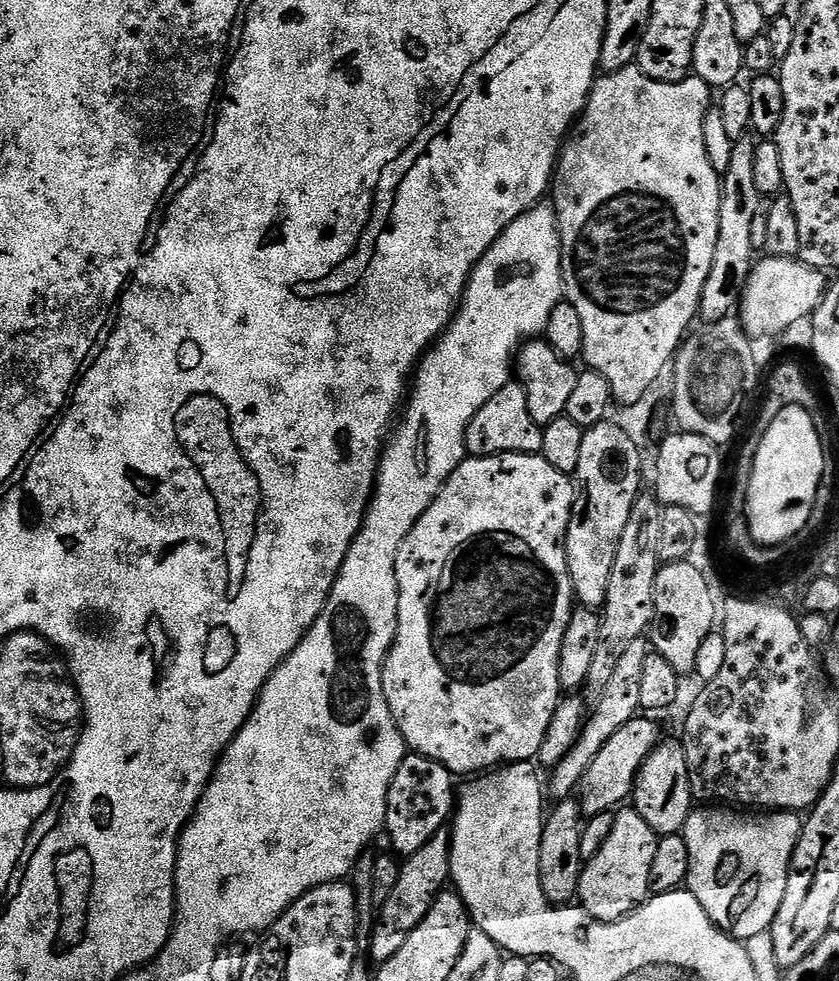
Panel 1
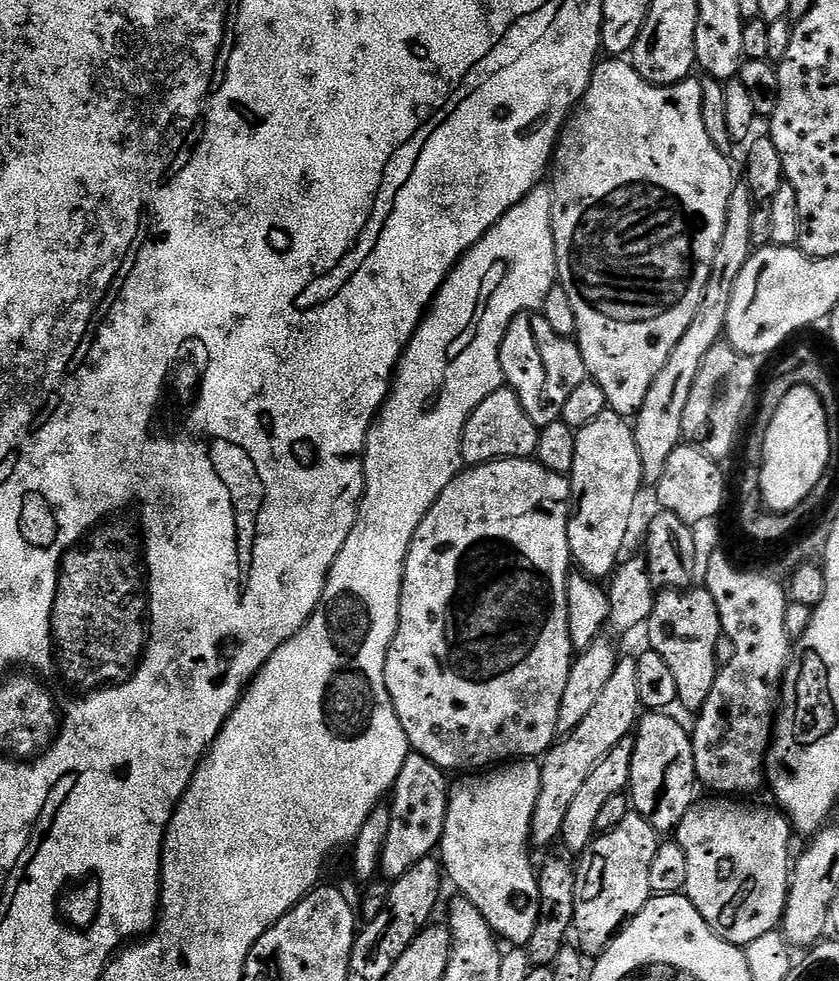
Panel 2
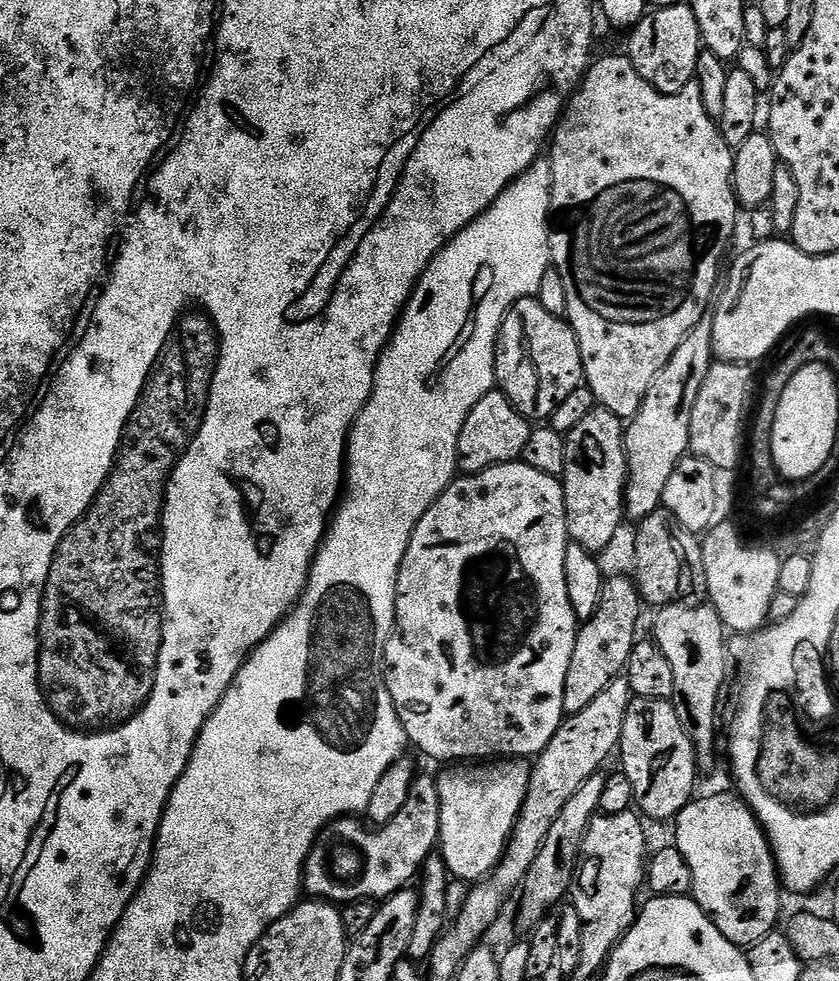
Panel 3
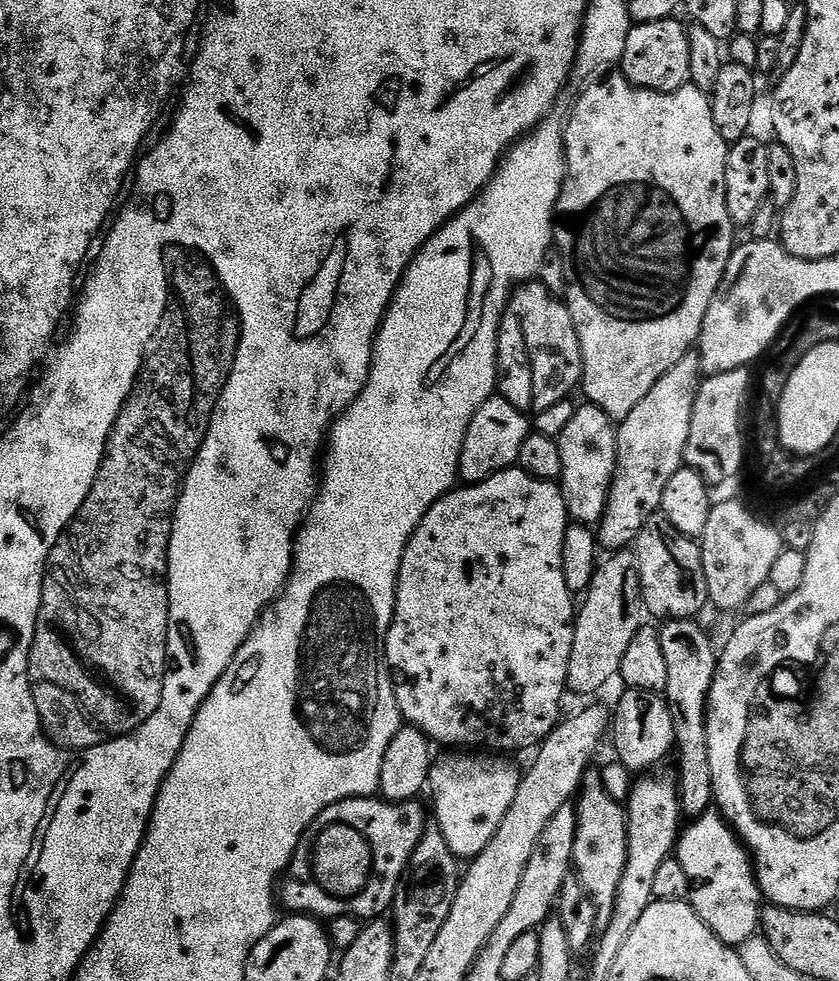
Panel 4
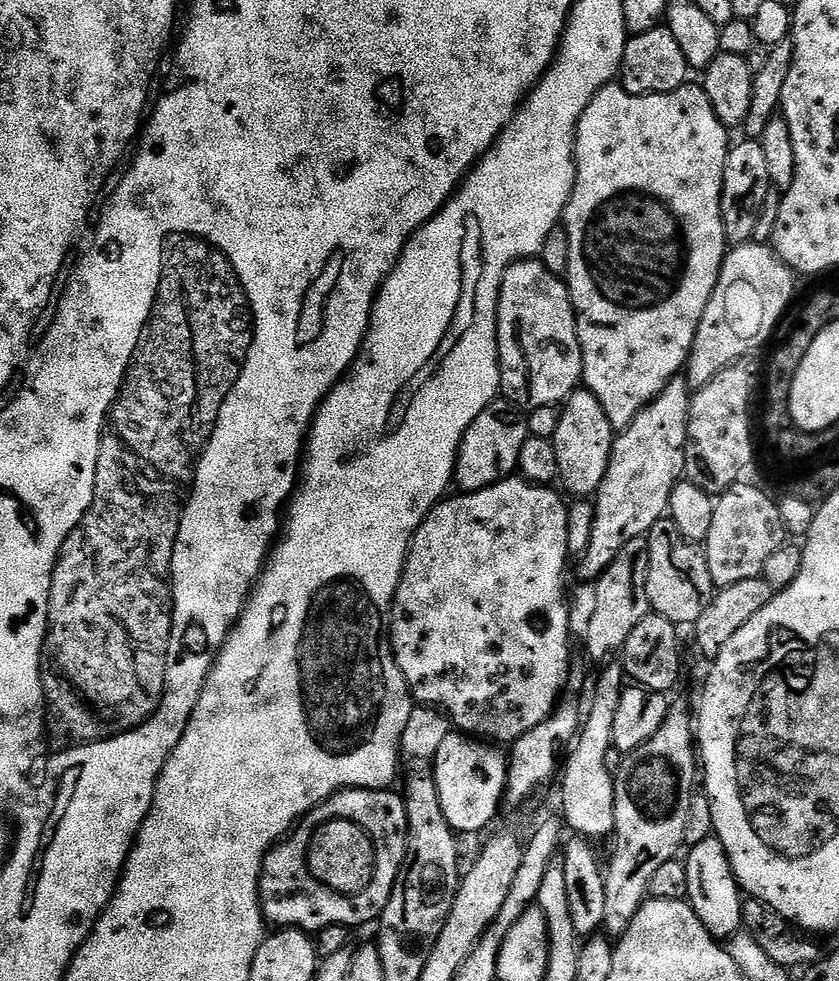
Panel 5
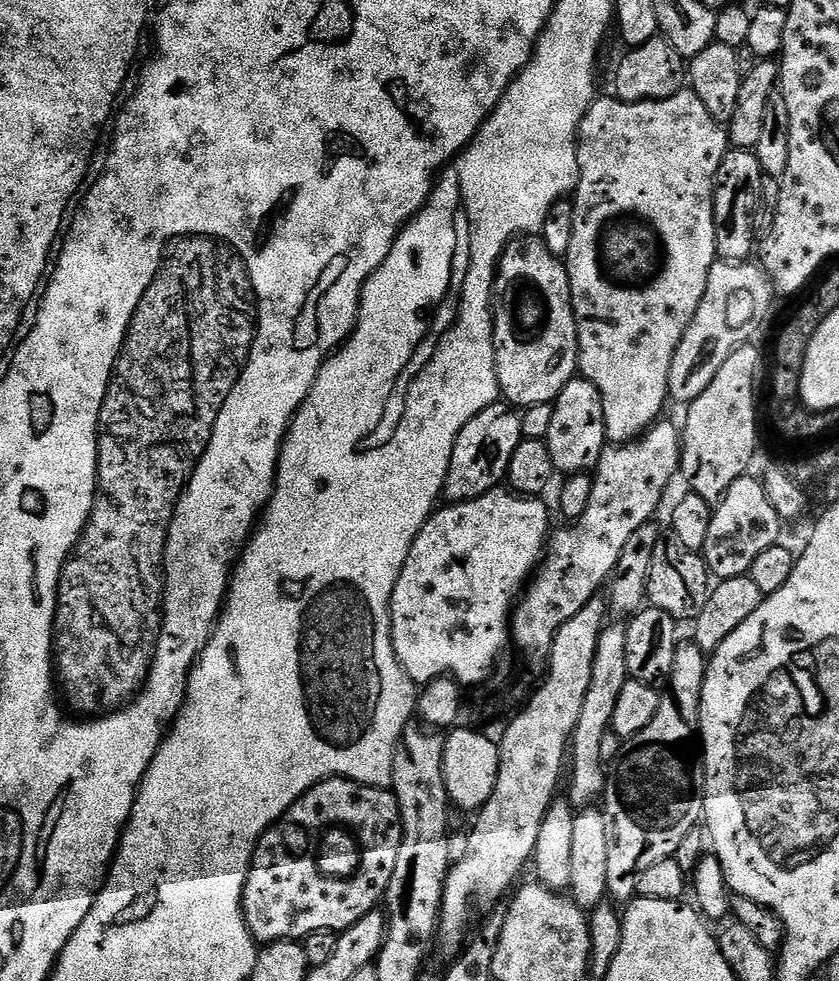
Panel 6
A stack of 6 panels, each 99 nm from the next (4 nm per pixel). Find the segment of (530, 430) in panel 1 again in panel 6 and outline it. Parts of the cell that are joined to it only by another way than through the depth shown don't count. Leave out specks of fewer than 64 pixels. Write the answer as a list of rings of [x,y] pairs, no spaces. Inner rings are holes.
[[[497,402],[486,406],[482,414],[470,418],[466,426],[458,434],[458,442],[454,442],[454,454],[450,458],[450,470],[446,474],[446,482],[442,493],[445,501],[461,504],[467,500],[478,498],[482,494],[493,491],[496,484],[508,475],[510,458],[514,458],[514,450],[518,450],[524,431],[520,421],[521,413],[507,402]]]

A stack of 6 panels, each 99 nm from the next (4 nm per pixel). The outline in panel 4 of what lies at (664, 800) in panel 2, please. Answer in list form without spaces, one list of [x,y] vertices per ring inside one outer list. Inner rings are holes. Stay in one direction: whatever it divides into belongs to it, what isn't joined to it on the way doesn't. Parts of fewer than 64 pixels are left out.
[[[634,690],[621,691],[620,701],[612,712],[610,744],[616,747],[615,759],[625,764],[633,774],[644,774],[655,764],[673,755],[676,747],[674,738],[674,722],[670,718],[667,699],[659,692]]]

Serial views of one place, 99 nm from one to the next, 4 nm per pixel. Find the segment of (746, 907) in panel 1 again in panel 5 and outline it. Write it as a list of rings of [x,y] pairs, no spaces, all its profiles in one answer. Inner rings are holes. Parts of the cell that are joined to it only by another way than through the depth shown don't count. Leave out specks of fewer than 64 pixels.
[[[715,835],[706,837],[702,842],[698,842],[698,846],[688,848],[684,865],[686,866],[686,886],[688,887],[687,903],[691,904],[694,914],[702,922],[702,926],[706,926],[706,930],[711,936],[717,938],[727,938],[733,936],[734,933],[741,931],[744,922],[744,900],[742,899],[742,889],[732,867],[728,861],[726,850],[722,846],[722,842],[717,840]]]

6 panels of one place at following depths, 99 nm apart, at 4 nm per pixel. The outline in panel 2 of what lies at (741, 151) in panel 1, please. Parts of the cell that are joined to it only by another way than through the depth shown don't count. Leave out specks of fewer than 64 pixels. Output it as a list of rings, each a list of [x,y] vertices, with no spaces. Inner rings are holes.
[[[737,183],[728,199],[726,230],[722,230],[722,242],[718,242],[714,266],[710,266],[710,278],[698,306],[698,314],[694,314],[694,322],[686,326],[686,334],[678,338],[678,346],[670,350],[666,366],[658,370],[658,378],[654,378],[650,394],[646,394],[646,402],[642,402],[640,411],[634,417],[638,458],[642,458],[645,481],[655,482],[662,478],[662,470],[666,470],[670,454],[674,454],[674,450],[682,443],[682,413],[686,411],[686,401],[690,399],[690,390],[694,387],[698,366],[702,366],[702,358],[706,358],[706,353],[714,345],[721,343],[726,326],[726,313],[730,310],[730,298],[734,294],[734,282],[738,282],[742,266],[746,266],[754,251],[751,244],[751,223],[757,207],[757,201],[753,200],[747,183]]]

